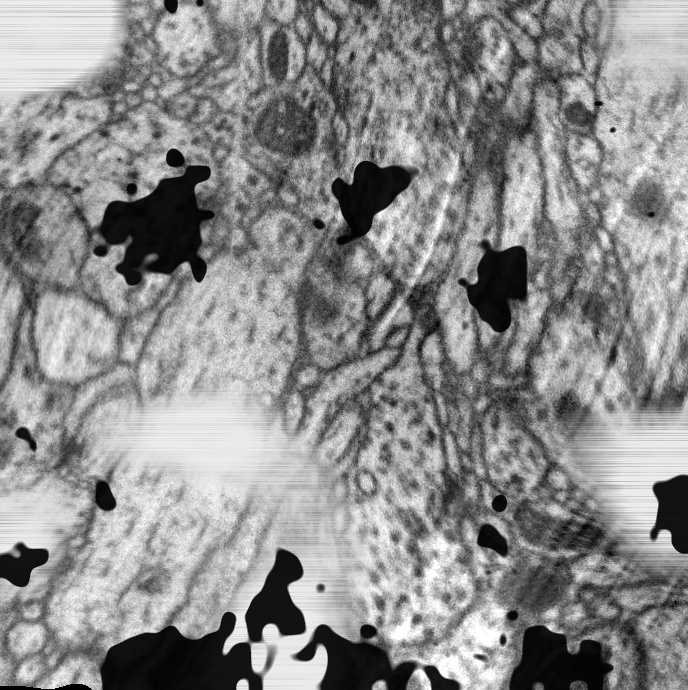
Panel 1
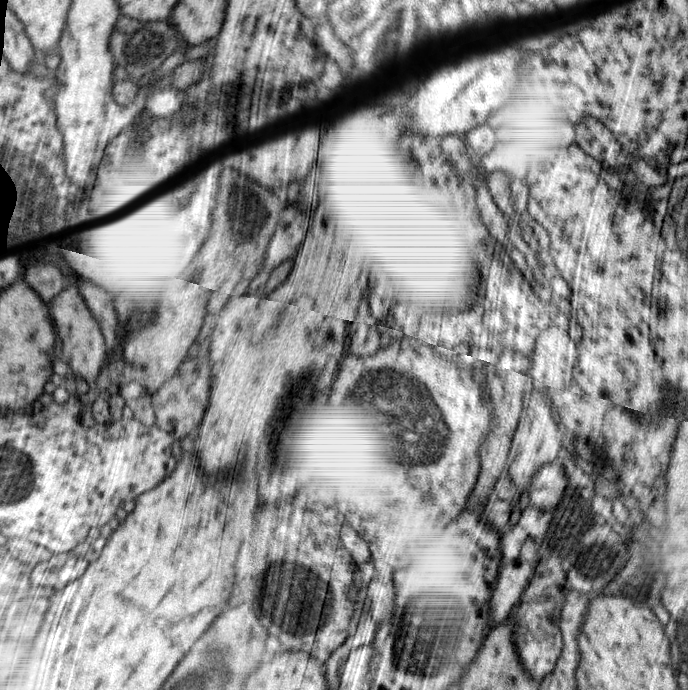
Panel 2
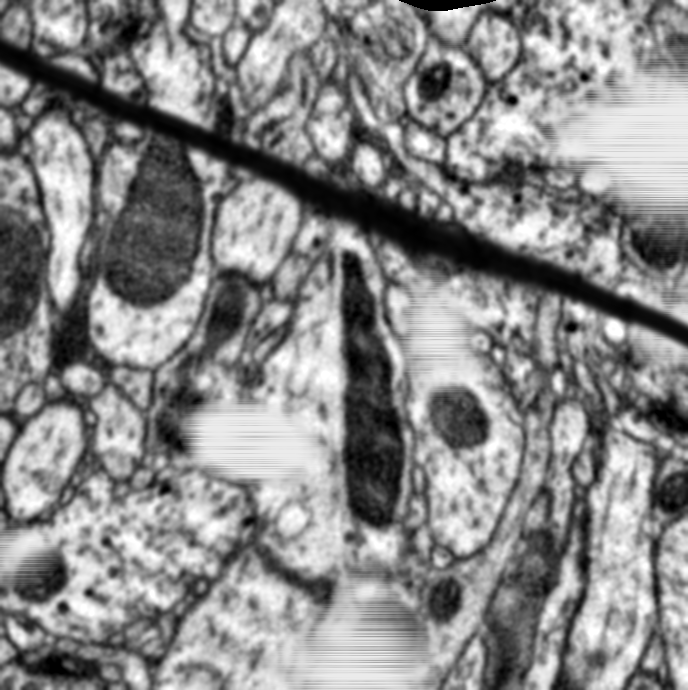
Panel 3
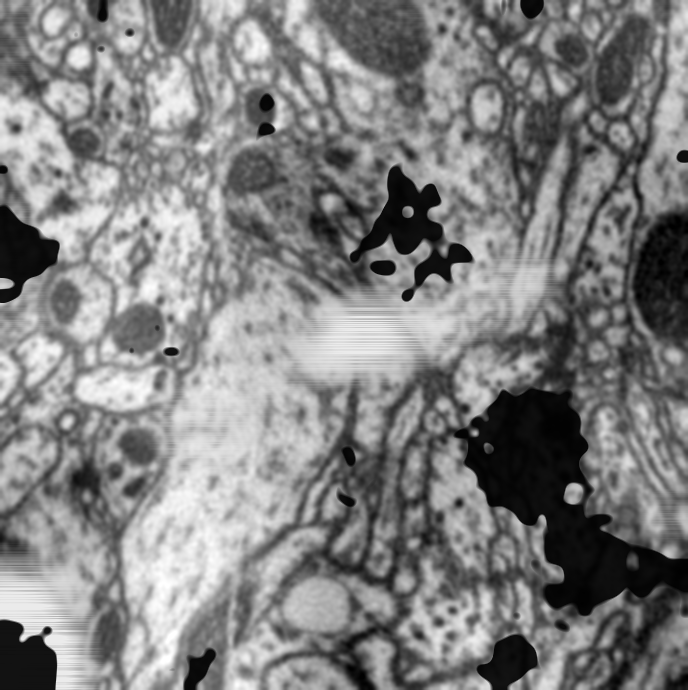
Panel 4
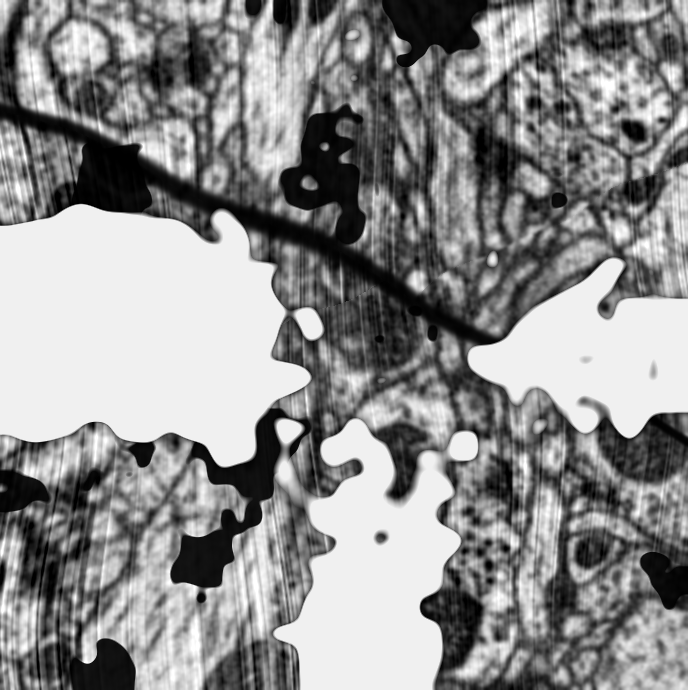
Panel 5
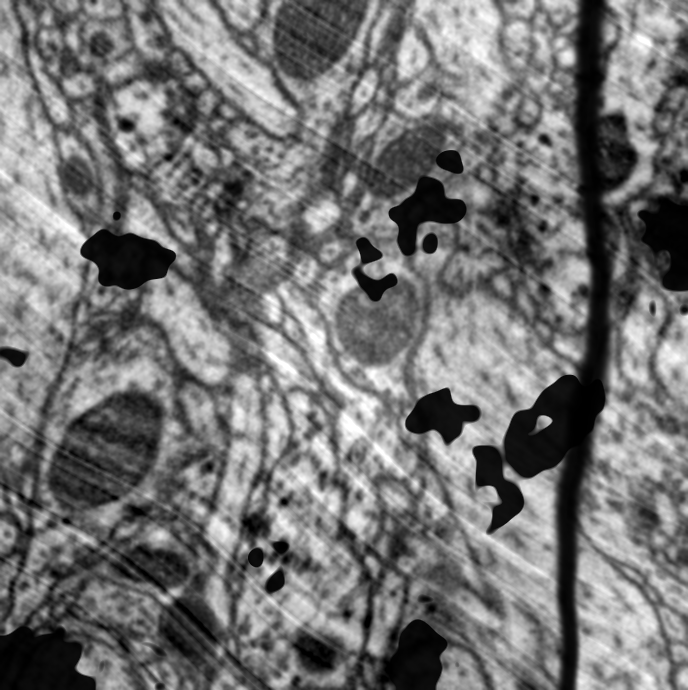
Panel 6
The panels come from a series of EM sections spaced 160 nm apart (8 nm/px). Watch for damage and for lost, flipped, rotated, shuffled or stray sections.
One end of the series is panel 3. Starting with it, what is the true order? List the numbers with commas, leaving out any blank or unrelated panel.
3, 2, 5, 6, 1, 4

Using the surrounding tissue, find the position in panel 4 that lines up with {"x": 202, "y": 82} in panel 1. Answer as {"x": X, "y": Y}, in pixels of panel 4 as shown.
{"x": 186, "y": 137}

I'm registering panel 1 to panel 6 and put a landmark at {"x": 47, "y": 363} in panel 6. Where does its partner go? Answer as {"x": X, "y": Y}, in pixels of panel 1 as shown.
{"x": 630, "y": 295}

